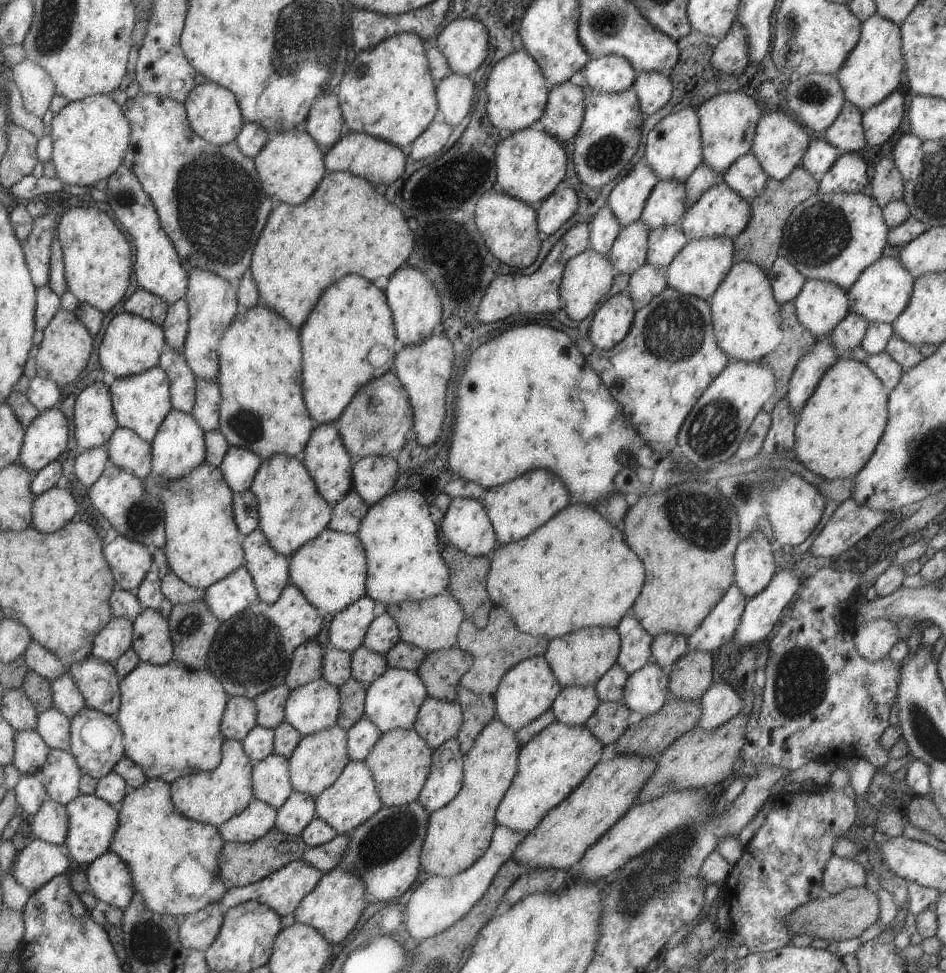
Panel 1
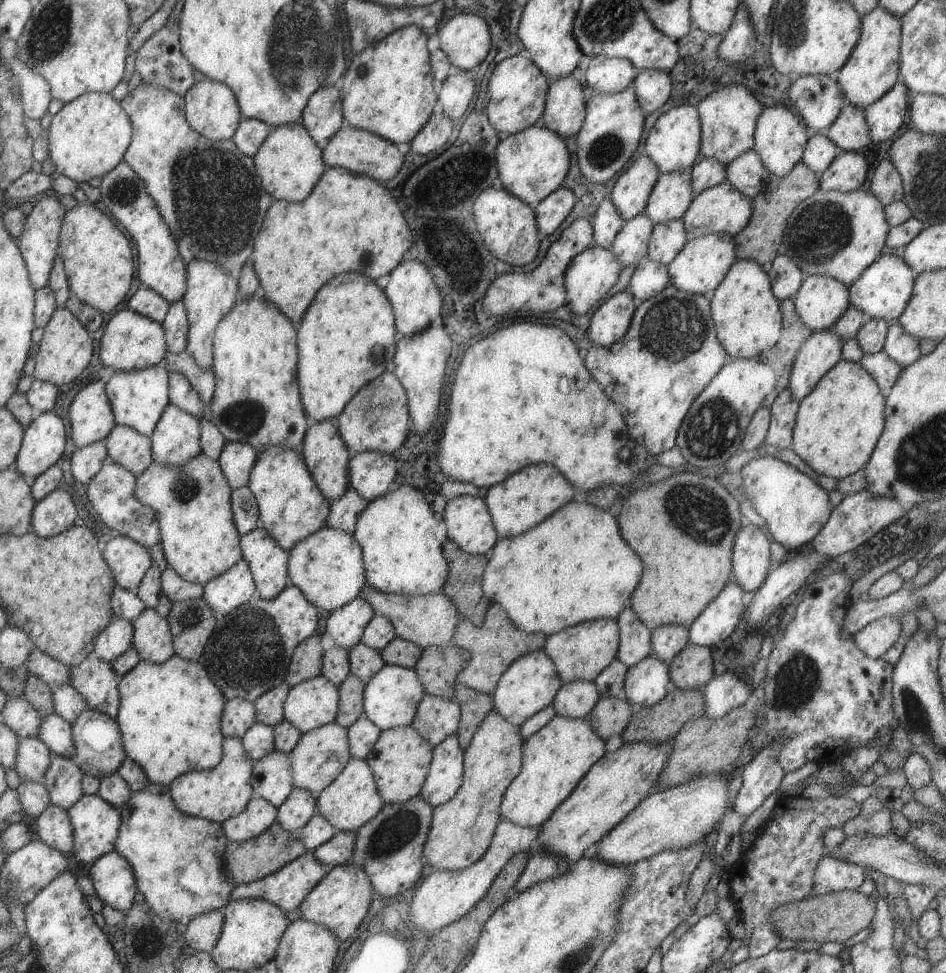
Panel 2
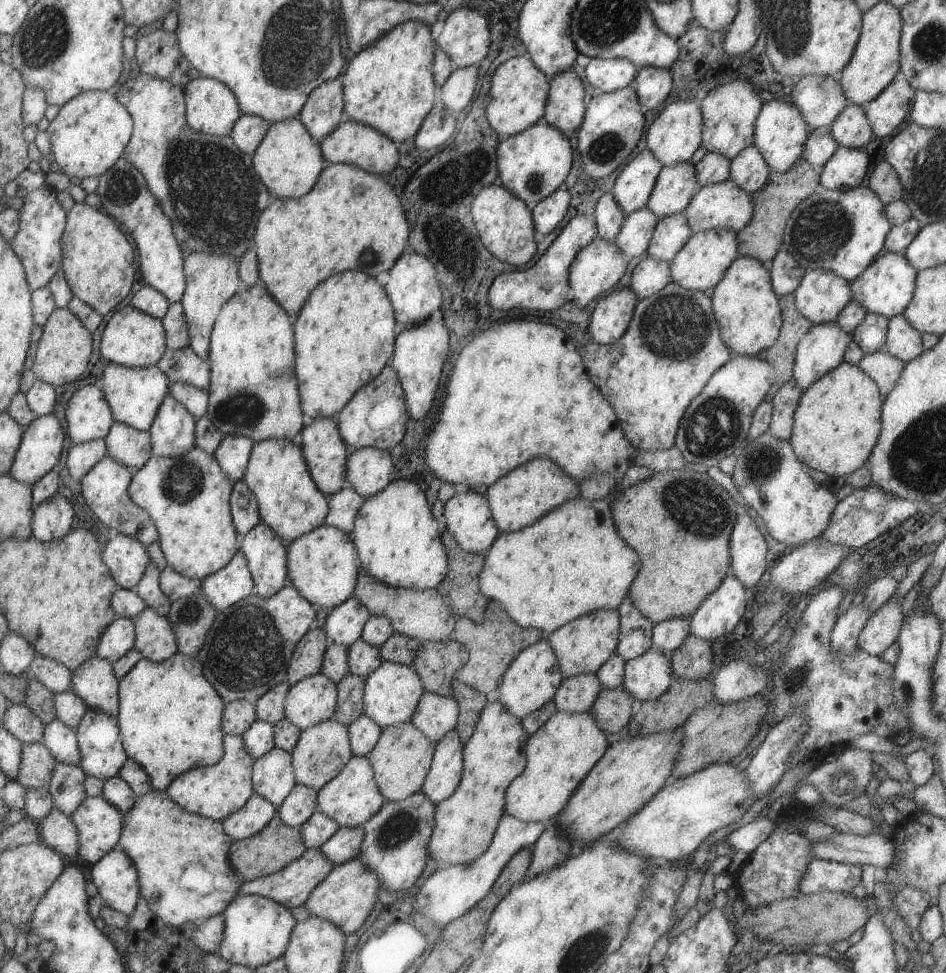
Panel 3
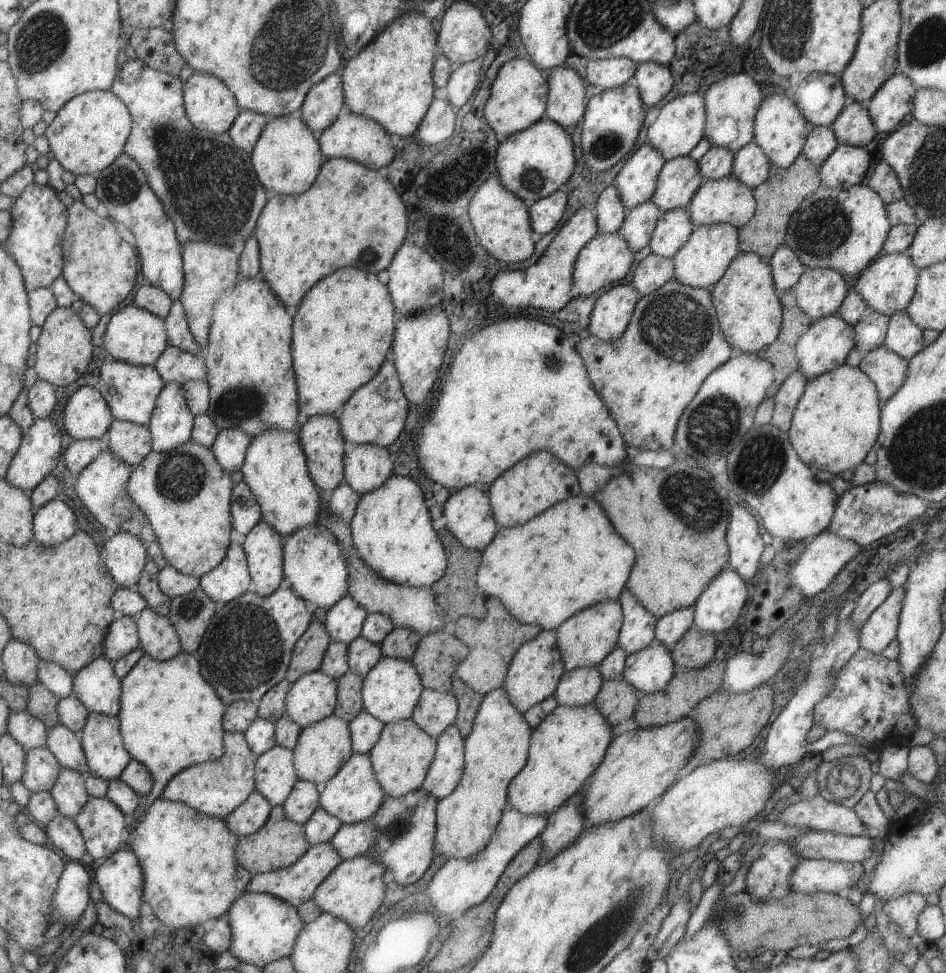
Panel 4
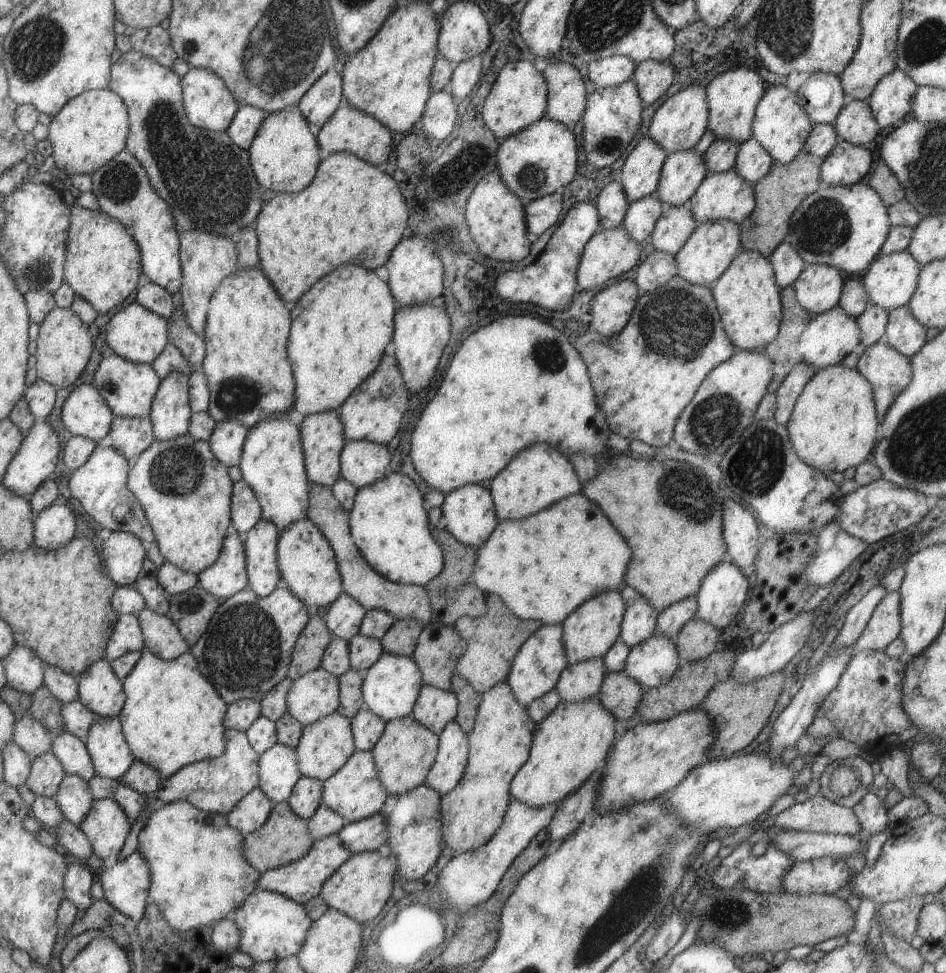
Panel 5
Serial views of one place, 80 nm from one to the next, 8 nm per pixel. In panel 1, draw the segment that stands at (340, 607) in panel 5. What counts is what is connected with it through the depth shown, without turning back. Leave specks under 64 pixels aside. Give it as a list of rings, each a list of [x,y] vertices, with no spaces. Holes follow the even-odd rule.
[[[364,595],[350,606],[333,615],[329,624],[329,643],[334,649],[349,654],[364,644],[369,624],[376,618],[379,607],[373,600]]]

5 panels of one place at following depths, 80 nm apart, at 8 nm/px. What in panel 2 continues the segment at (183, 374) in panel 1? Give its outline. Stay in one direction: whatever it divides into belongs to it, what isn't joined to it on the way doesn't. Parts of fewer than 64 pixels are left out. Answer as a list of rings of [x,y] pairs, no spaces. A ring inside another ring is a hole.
[[[179,370],[168,372],[168,400],[179,410],[201,420],[203,402],[199,400],[199,396],[197,396],[195,390],[191,389],[191,384],[187,382],[187,378]]]

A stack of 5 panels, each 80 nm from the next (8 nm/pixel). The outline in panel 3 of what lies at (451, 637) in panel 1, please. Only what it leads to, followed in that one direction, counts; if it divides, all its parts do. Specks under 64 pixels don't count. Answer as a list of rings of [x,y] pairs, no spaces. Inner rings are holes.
[[[359,566],[351,595],[371,614],[382,614],[387,617],[395,633],[407,635],[421,643],[423,641],[442,641],[443,639],[453,640],[451,636],[456,619],[450,614],[450,609],[446,607],[442,596],[435,587],[427,590],[393,588],[375,580]]]

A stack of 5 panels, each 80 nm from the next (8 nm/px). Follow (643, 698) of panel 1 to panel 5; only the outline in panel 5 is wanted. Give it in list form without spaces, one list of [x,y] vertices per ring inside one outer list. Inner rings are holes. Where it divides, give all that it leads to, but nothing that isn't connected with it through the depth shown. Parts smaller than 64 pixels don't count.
[[[655,629],[653,636],[630,648],[623,672],[641,688],[659,688],[677,670],[680,659],[675,644]]]

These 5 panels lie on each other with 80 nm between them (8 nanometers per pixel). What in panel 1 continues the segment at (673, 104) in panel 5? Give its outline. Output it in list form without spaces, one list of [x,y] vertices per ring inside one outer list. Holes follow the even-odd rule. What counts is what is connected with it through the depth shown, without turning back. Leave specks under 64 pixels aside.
[[[683,108],[661,118],[645,136],[643,158],[657,180],[677,180],[685,183],[689,174],[702,162],[702,147],[698,117],[693,108]]]

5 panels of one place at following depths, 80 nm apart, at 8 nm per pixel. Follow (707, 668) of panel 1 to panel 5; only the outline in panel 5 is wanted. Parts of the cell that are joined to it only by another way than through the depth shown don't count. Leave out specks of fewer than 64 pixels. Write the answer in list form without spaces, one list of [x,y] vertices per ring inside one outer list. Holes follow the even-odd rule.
[[[689,620],[672,640],[682,662],[699,662],[715,650],[719,630],[703,620]]]

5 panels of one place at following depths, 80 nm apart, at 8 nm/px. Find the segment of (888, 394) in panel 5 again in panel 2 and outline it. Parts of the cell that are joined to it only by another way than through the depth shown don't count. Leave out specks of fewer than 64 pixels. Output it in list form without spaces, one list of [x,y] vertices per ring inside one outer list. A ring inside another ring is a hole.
[[[883,350],[876,354],[864,354],[859,360],[859,364],[877,382],[881,394],[888,393],[903,370],[897,362],[888,358],[887,354],[883,353]]]

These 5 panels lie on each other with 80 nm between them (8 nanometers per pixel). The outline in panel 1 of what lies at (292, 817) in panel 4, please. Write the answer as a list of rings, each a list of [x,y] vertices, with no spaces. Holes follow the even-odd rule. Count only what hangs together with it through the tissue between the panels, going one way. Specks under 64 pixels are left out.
[[[292,791],[282,806],[276,809],[274,827],[285,836],[300,836],[305,826],[316,817],[314,798]]]

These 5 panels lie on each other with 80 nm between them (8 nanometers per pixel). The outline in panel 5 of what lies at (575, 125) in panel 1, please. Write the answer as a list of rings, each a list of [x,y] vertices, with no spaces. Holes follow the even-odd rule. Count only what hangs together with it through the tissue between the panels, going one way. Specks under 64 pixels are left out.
[[[552,62],[543,70],[548,89],[545,117],[572,127],[583,117],[587,94],[583,78],[577,68],[561,62]]]

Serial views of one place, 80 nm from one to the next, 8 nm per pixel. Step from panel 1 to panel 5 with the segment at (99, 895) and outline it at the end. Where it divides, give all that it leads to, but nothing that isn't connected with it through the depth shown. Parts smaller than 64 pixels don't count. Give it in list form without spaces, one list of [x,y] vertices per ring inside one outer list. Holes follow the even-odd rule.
[[[138,851],[124,859],[112,859],[96,872],[103,899],[131,920],[140,920],[149,900],[149,866]]]

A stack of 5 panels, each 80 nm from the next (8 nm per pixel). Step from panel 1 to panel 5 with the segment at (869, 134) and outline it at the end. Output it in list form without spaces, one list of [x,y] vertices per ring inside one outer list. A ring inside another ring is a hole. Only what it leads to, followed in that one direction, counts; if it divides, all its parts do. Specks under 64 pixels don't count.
[[[899,69],[889,72],[887,76],[881,78],[870,97],[865,101],[867,106],[869,106],[869,110],[871,110],[871,114],[873,114],[873,118],[875,118],[875,122],[877,122],[881,130],[895,128],[902,122],[905,114],[912,110],[911,101],[917,88],[918,87],[911,81],[911,78]]]

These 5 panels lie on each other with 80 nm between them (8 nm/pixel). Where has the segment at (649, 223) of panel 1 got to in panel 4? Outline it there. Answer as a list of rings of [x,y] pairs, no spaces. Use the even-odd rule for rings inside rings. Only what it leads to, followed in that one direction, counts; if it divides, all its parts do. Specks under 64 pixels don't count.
[[[689,155],[664,161],[656,179],[655,192],[650,199],[661,212],[687,208],[691,197],[704,182],[698,161]]]

